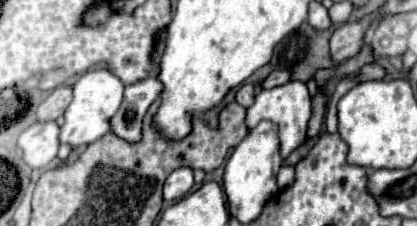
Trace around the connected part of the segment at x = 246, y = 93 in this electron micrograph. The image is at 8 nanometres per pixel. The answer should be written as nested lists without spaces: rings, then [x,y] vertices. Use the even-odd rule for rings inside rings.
[[[244,83],[236,91],[236,103],[240,103],[242,107],[250,107],[252,101],[254,101],[254,85],[252,83]]]

